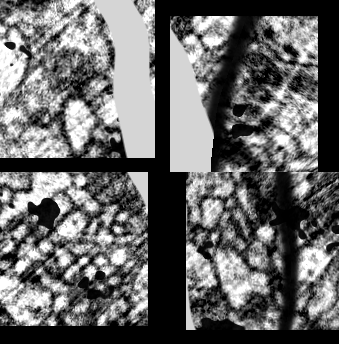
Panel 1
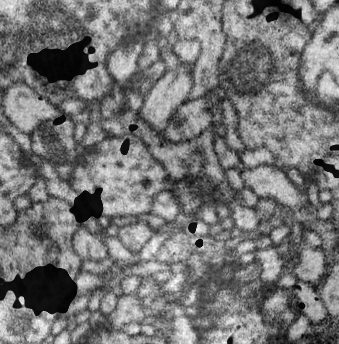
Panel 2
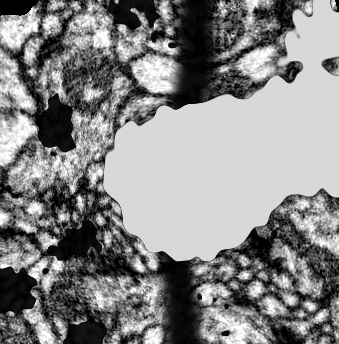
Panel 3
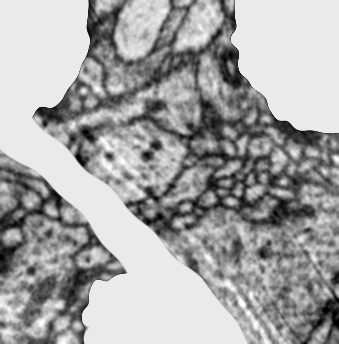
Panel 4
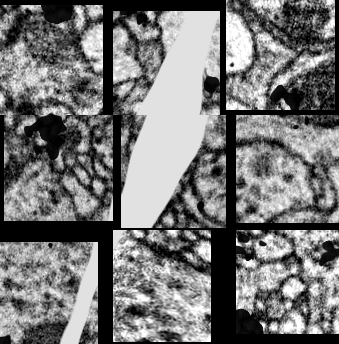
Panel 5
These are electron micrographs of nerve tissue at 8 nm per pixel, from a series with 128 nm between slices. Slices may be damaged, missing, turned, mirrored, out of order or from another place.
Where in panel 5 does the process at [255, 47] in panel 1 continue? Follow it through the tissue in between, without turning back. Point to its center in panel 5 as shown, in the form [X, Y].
[333, 266]

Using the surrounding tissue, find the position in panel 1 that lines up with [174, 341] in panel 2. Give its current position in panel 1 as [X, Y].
[138, 321]

